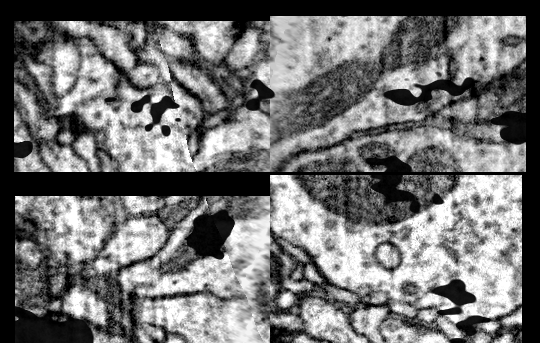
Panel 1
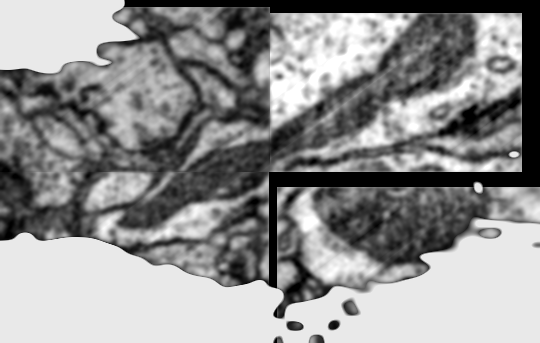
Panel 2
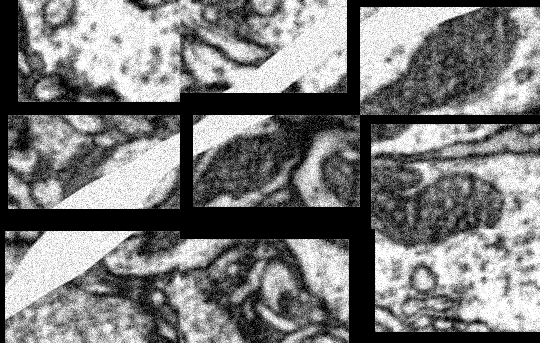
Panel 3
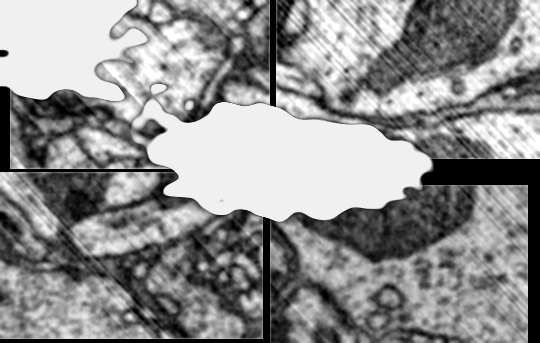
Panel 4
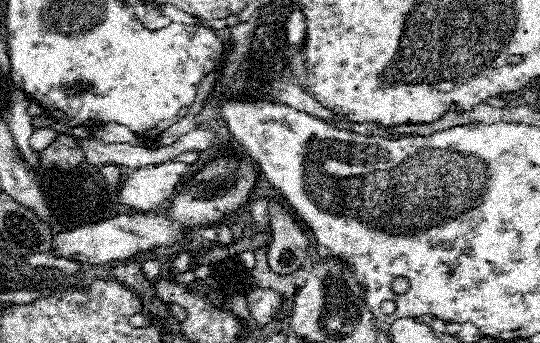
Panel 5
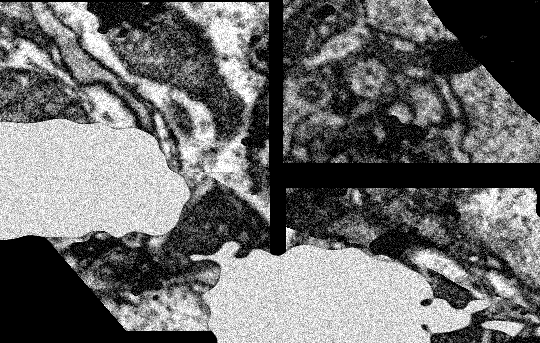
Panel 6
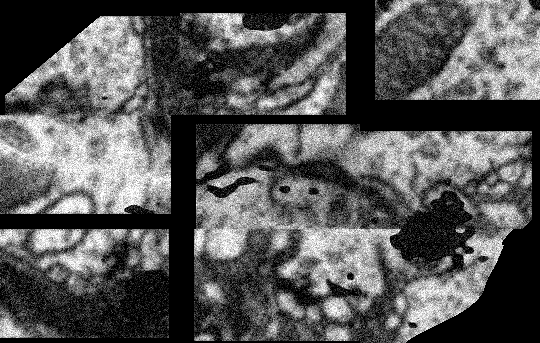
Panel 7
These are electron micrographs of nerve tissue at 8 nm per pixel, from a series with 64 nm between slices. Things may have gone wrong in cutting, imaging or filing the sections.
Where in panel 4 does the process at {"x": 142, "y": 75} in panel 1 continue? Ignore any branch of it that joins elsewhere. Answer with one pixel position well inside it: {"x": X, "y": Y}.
{"x": 160, "y": 15}

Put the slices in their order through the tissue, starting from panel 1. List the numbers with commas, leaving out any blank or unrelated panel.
1, 2, 3, 4, 5, 6, 7

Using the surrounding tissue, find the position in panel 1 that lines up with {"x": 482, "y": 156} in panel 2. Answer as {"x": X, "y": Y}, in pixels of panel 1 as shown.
{"x": 484, "y": 132}

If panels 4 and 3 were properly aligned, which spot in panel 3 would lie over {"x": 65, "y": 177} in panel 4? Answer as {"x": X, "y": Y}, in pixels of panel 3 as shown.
{"x": 74, "y": 154}

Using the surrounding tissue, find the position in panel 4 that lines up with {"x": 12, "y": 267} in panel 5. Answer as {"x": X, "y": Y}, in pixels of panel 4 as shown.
{"x": 5, "y": 263}

